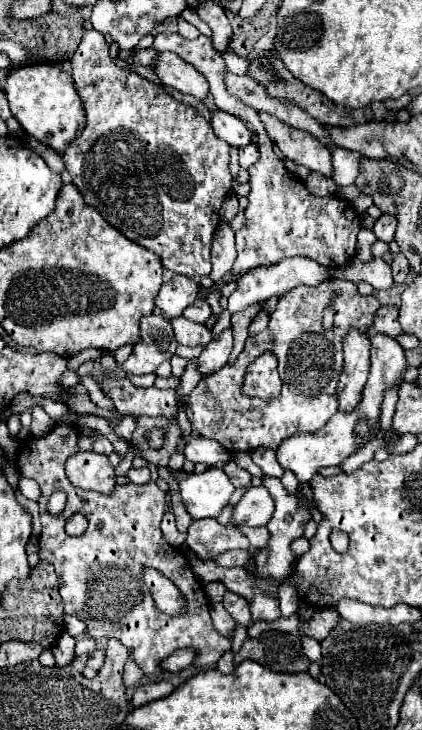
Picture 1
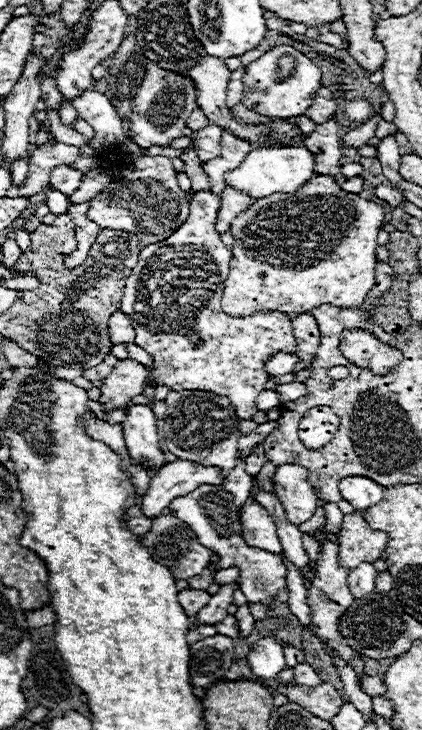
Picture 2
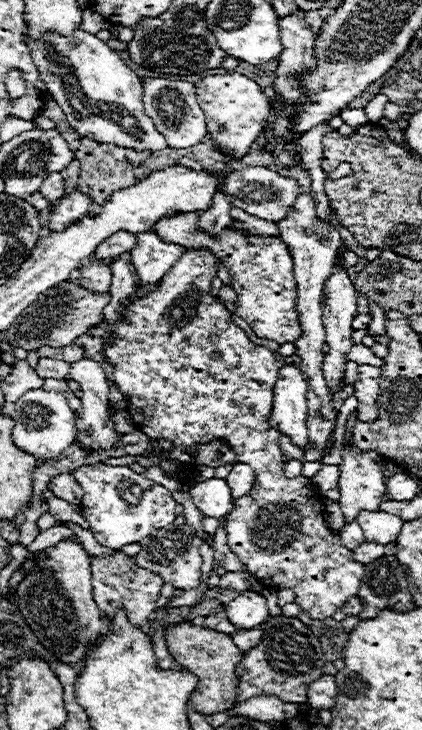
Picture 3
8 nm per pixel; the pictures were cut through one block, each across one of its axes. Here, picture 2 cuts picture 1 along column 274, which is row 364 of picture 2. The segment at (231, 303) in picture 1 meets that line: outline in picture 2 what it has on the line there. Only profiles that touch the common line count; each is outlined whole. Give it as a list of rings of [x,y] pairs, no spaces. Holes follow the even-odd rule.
[[[276,352],[272,354],[266,362],[264,362],[264,370],[270,376],[281,376],[288,374],[294,364],[298,362],[298,356],[296,354],[288,354],[288,352]]]

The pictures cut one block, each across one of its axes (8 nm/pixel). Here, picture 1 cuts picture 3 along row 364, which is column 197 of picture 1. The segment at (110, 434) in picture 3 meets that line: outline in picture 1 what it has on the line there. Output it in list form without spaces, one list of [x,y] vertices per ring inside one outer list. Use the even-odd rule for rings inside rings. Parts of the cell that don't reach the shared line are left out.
[[[160,52],[154,72],[160,76],[160,80],[170,86],[180,90],[182,94],[190,94],[198,100],[204,100],[208,96],[208,80],[192,66],[186,64],[182,58],[174,56],[172,52]]]

